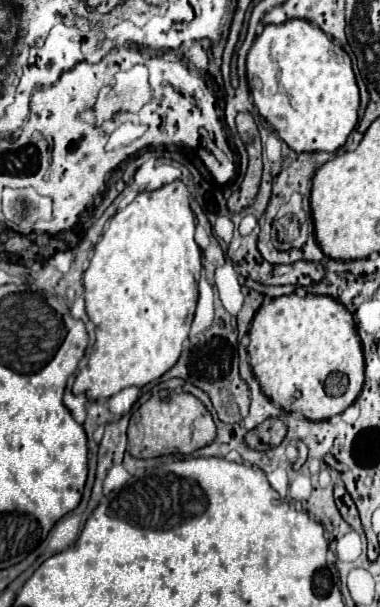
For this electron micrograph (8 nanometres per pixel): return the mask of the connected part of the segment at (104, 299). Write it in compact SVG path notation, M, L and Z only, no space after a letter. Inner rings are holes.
M176 180L176 182L170 182L166 186L162 186L160 190L154 190L154 192L144 192L144 194L138 194L134 198L134 202L130 202L124 210L118 210L116 216L108 222L108 228L104 230L102 234L102 240L94 246L94 256L90 260L90 266L88 270L84 272L84 298L86 298L86 312L88 312L89 320L94 323L96 329L96 341L94 342L94 352L90 354L88 358L88 364L86 368L82 368L74 380L74 388L72 392L74 394L84 394L86 398L90 400L100 400L100 398L110 398L114 394L118 394L120 390L128 388L128 386L146 386L148 382L152 380L158 380L162 374L166 374L174 364L176 360L180 358L180 352L182 352L182 346L184 346L184 340L188 338L188 332L190 332L190 324L192 324L192 318L194 318L194 308L196 308L196 302L198 302L198 280L200 280L200 272L202 272L202 250L200 246L194 242L194 228L196 228L196 222L194 222L194 214L190 210L190 202L188 202L188 188L184 186L182 180Z

